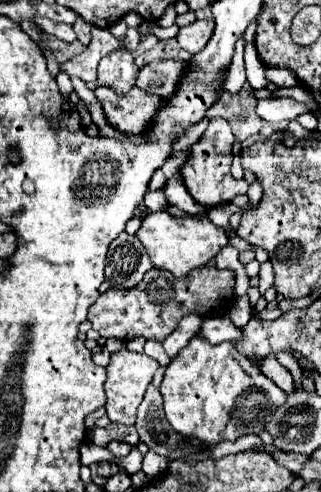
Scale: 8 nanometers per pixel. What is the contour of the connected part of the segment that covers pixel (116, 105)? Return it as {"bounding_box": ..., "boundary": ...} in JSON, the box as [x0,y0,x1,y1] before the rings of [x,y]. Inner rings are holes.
{"bounding_box":[93,86,165,134],"boundary":[[[99,86],[93,90],[97,100],[101,102],[109,124],[127,134],[147,134],[153,130],[157,112],[165,106],[165,98],[149,96],[149,92],[141,92],[141,88],[129,90],[125,96],[117,96],[113,90]]]}

